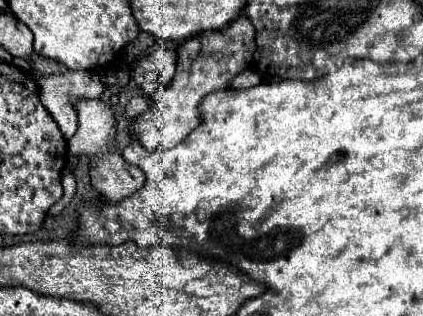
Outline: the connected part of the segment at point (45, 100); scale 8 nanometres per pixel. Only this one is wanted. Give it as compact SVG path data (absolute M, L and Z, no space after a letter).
M68 70L62 74L42 76L42 80L38 80L38 86L42 104L58 122L66 140L70 140L78 130L76 102L90 98L90 92L86 88L92 88L92 98L98 98L104 92L104 84L92 70L84 72Z

